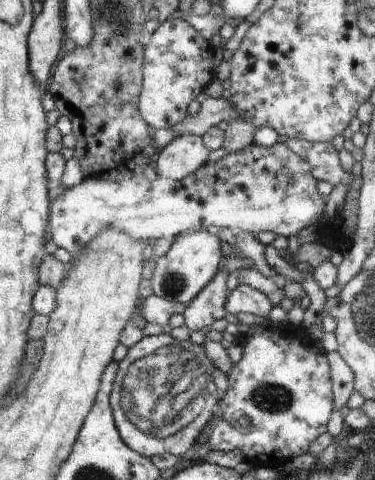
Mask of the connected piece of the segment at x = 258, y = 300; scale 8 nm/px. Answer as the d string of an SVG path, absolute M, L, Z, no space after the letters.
M240 285L229 294L224 308L229 314L249 313L269 319L268 314L273 306L269 298L264 297L263 292Z

